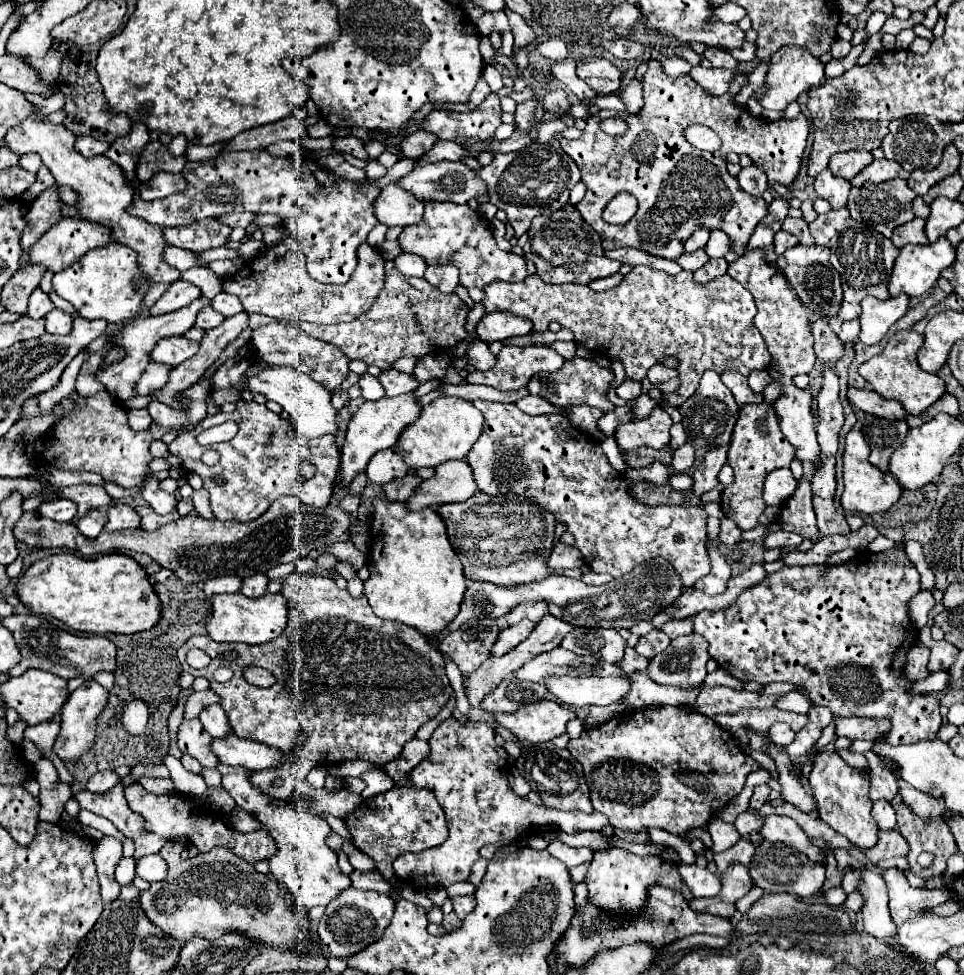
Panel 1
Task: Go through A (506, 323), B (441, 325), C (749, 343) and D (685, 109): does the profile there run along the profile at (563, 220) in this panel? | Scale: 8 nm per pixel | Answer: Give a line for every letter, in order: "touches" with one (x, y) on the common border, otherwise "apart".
A: apart
B: apart
C: touches (559, 283)
D: touches (590, 227)

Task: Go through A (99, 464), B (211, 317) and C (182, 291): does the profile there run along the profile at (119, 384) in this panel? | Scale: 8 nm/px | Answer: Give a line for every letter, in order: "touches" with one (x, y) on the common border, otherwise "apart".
A: touches (113, 396)
B: touches (198, 312)
C: touches (177, 309)

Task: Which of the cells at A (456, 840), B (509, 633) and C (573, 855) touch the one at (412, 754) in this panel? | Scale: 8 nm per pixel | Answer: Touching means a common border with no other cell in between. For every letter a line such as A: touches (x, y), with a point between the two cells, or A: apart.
A: touches (420, 761)
B: apart
C: apart

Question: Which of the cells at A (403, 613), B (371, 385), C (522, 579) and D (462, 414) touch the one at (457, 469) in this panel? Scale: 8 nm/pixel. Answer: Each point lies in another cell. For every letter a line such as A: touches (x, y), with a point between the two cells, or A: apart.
A: touches (418, 510)
B: apart
C: touches (458, 501)
D: touches (450, 459)

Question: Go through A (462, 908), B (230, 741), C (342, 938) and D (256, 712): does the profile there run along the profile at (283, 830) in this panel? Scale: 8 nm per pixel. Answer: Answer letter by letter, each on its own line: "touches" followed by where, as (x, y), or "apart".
A: apart
B: touches (236, 765)
C: touches (337, 895)
D: touches (262, 789)

